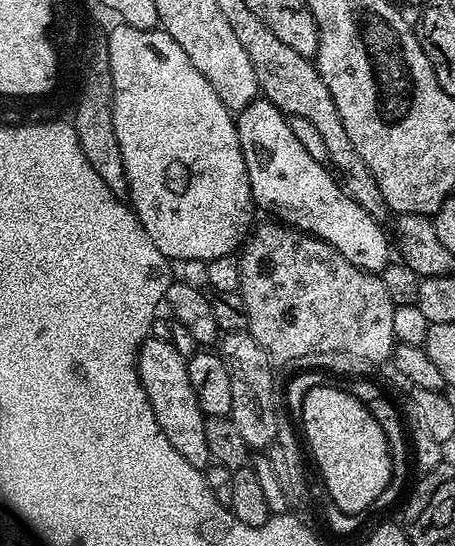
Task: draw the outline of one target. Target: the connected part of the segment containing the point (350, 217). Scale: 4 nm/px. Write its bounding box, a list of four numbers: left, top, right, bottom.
[237,99,392,274]

